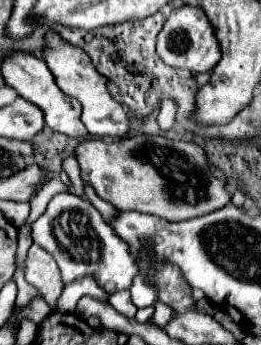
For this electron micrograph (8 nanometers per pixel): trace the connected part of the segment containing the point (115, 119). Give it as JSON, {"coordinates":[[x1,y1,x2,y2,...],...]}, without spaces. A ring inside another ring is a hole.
{"coordinates":[[48,32,46,40,48,40,48,46,44,50,44,60,46,60,48,68,50,68,50,72,54,74,58,88,64,94,76,98,82,104,82,122,88,128,88,132,94,134,94,136,112,138,112,140,126,138,128,132,130,132,128,112,126,112,126,108,120,102,116,102,110,96,110,92,106,88,106,78,100,76,100,72,92,66,92,62,86,56,86,52,76,48,76,46,72,46,72,44,68,44,68,42,64,42,54,32]]}

